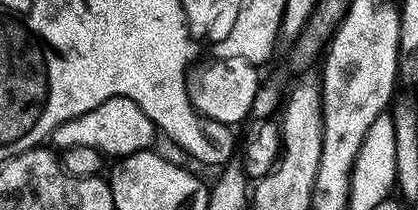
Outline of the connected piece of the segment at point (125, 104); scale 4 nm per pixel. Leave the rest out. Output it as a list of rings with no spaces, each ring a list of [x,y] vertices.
[[[114,97],[102,101],[102,105],[98,105],[98,109],[90,109],[90,113],[82,113],[78,117],[58,125],[52,130],[50,143],[56,149],[86,145],[98,149],[105,157],[111,157],[111,155],[123,157],[149,150],[155,139],[158,139],[158,132],[156,126],[150,121],[150,117],[146,117],[146,113],[138,105],[134,105],[134,101],[130,101],[126,97]]]

